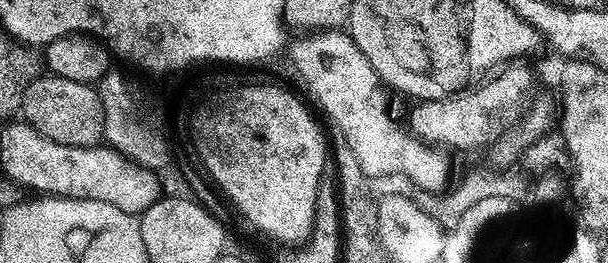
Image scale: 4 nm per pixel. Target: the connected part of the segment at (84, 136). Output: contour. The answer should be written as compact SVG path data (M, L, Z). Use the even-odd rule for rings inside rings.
M42 74L31 82L31 86L27 86L21 108L28 124L51 142L80 148L91 148L102 143L105 134L103 102L98 89L92 84Z

